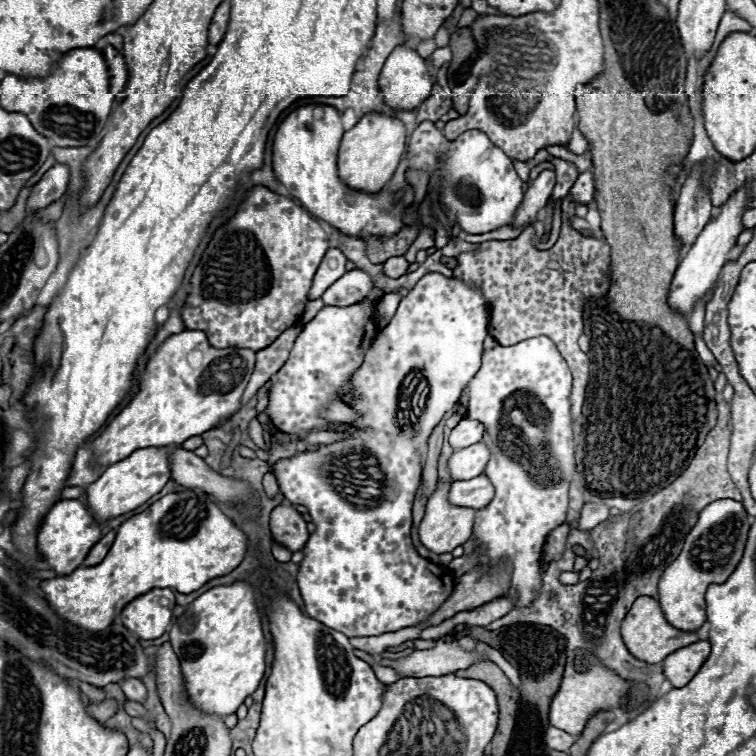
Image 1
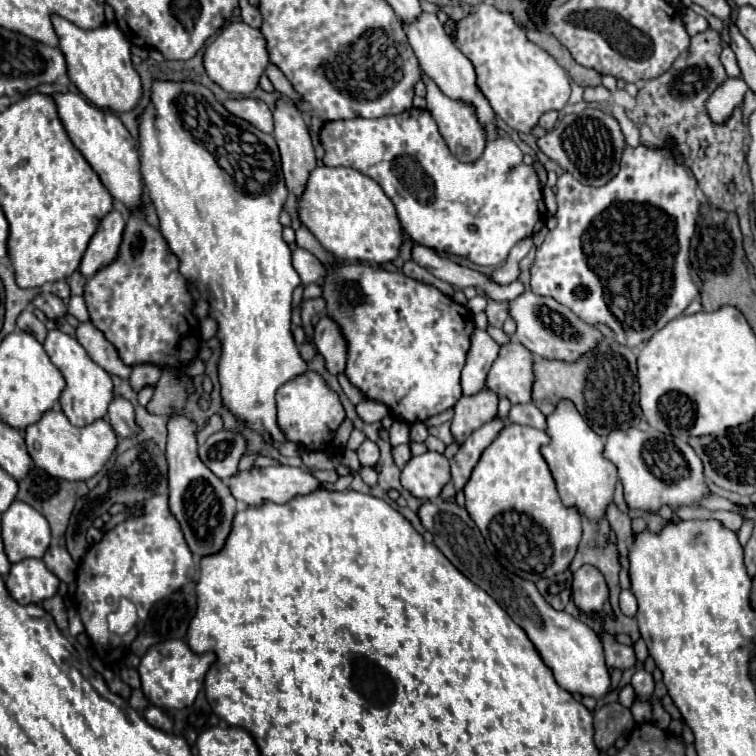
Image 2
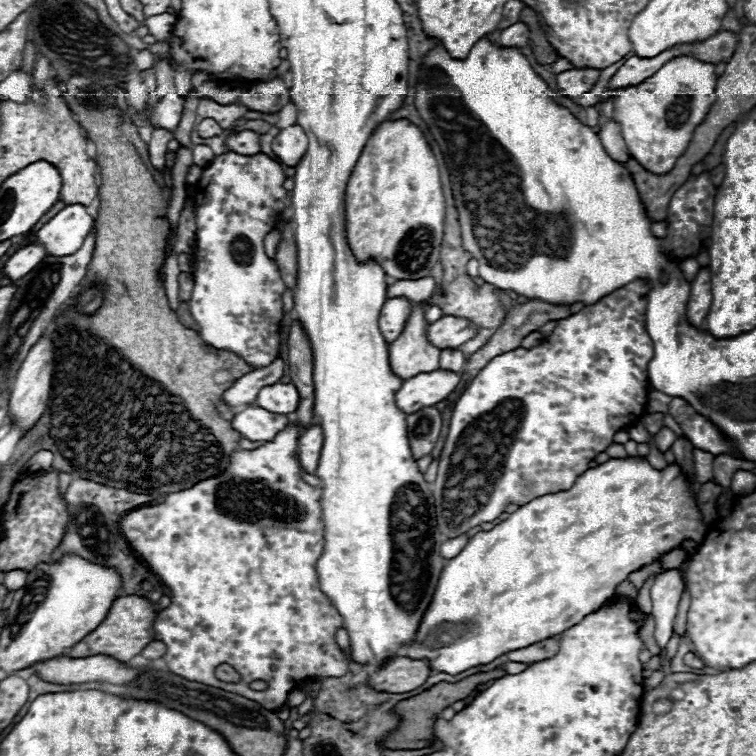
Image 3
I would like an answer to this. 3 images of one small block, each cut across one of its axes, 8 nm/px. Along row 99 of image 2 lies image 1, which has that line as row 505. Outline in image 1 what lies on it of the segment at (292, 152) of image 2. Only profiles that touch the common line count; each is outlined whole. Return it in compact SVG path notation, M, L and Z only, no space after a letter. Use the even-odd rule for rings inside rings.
M276 506L270 514L270 532L276 544L288 548L290 552L298 552L304 548L308 540L306 522L292 506Z

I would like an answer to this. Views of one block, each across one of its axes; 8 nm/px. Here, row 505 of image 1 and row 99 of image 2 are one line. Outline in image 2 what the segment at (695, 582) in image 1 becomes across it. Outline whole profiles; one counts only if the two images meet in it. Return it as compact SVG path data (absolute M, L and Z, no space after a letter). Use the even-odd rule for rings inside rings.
M728 78L728 82L724 82L724 86L720 86L720 90L716 90L716 94L712 94L712 98L708 98L710 118L714 122L724 122L732 114L732 110L742 102L746 90L748 90L748 86L744 80Z

